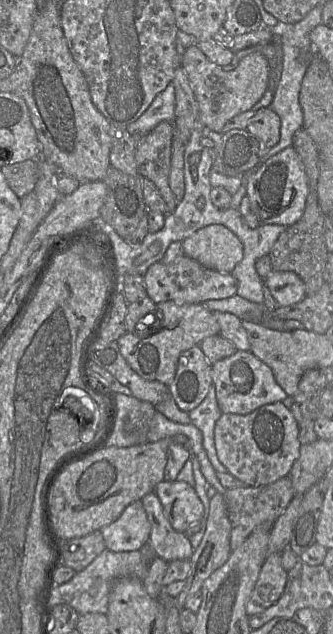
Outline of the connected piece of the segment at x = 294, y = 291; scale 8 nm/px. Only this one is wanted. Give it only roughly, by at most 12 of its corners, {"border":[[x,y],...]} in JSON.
{"border":[[292,271],[271,272],[264,284],[280,306],[307,296]]}

